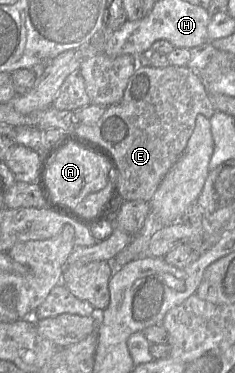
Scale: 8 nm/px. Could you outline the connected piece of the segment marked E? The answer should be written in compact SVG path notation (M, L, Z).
M140 63L126 85L122 100L108 106L96 123L81 125L74 131L99 144L115 159L120 171L120 198L149 203L162 179L183 154L194 131L197 116L203 115L210 121L215 111L198 72L187 66L157 68Z

